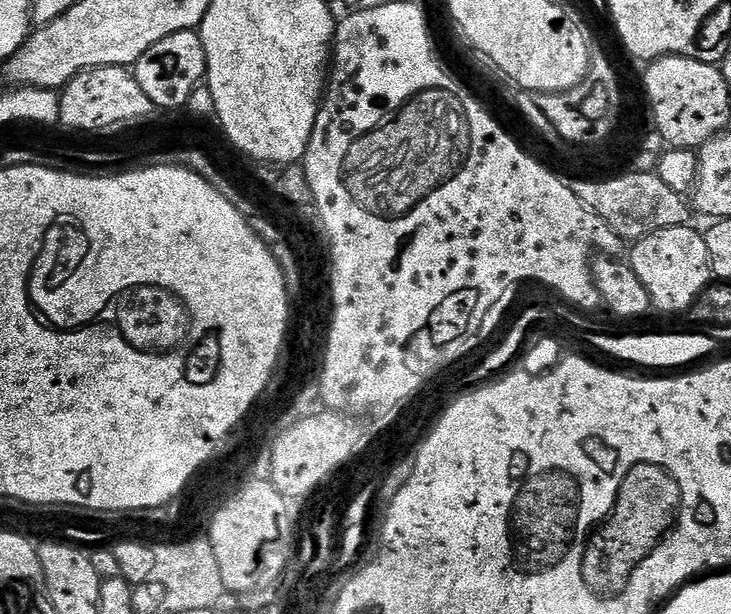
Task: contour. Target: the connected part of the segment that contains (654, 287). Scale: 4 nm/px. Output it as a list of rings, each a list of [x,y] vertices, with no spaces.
[[[692,226],[658,230],[631,245],[630,263],[634,274],[638,274],[646,294],[650,294],[652,307],[660,312],[684,312],[704,293],[713,279],[710,258],[703,235]]]

